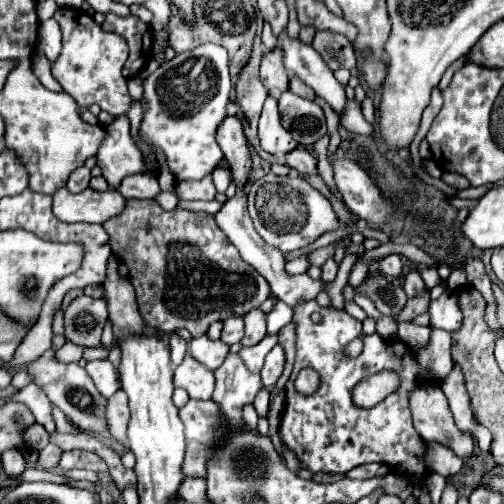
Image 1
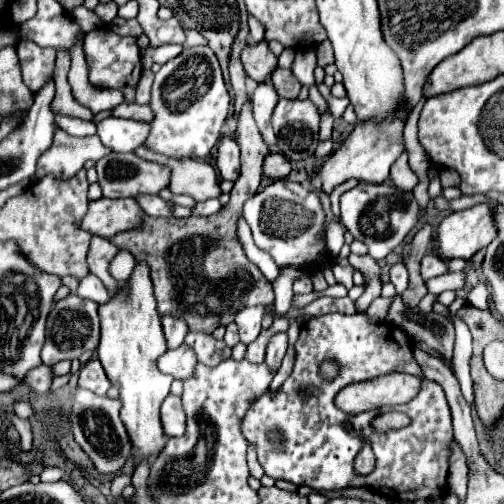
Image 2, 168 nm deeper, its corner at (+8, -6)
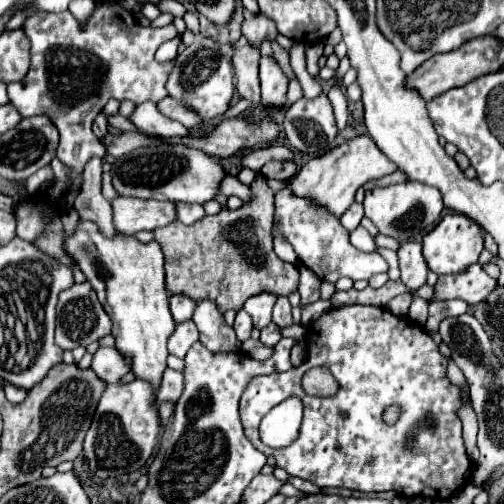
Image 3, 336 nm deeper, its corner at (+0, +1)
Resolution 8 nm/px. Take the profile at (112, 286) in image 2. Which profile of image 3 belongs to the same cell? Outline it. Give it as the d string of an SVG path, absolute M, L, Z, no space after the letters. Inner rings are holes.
M92 157L92 161L84 165L82 191L76 197L74 209L84 221L96 221L106 237L114 237L116 229L112 225L112 205L102 197L100 187L102 187L102 159Z

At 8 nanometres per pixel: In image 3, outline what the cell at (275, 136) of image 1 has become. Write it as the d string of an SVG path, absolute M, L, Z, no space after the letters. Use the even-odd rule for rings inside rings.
M260 57L260 85L264 105L282 107L286 103L288 77L282 73L274 57Z

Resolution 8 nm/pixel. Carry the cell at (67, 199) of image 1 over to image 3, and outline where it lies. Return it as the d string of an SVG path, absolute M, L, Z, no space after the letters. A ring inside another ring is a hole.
M116 197L114 207L114 227L124 235L134 235L138 231L154 231L158 227L176 221L176 205L170 201L136 201L130 197Z

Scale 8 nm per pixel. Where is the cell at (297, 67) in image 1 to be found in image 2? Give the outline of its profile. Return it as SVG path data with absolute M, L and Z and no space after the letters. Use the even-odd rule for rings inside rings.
M298 50L290 70L292 70L292 74L294 74L304 86L316 86L314 68L316 68L316 54L314 54L314 50Z

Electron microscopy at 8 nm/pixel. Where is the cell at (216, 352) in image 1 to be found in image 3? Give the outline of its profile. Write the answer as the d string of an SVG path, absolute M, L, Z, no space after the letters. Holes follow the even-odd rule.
M198 301L196 311L192 315L192 321L196 323L200 331L200 341L204 347L208 347L212 353L218 351L240 351L240 341L234 333L234 327L226 325L224 315L216 307L214 301Z

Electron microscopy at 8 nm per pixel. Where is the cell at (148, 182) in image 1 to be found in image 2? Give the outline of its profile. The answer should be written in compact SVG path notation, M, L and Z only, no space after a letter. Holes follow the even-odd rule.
M142 194L134 198L138 202L138 206L150 214L150 216L170 216L170 208L168 204L160 198L160 196L152 196L152 194Z

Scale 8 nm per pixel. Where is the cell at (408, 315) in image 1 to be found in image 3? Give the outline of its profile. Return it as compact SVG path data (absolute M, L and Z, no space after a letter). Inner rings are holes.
M396 296L386 305L386 309L388 309L390 313L394 313L394 315L401 317L408 315L408 307L410 307L410 299L400 296Z

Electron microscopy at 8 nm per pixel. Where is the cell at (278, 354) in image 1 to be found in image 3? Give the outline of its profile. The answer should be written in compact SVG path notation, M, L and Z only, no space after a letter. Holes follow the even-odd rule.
M278 297L276 305L274 305L274 315L272 321L280 327L290 327L292 325L292 307L288 303L288 297Z

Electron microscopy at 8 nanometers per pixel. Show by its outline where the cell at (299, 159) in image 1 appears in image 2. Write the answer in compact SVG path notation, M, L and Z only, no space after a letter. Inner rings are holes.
M270 152L264 160L264 174L272 180L278 180L278 178L286 178L292 170L292 164L290 160L280 154L280 152Z

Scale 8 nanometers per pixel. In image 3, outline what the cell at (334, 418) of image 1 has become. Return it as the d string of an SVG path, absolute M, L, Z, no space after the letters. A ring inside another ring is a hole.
M348 305L348 307L338 307L338 309L330 309L326 311L318 321L314 321L308 329L306 329L306 343L308 343L308 359L300 365L300 367L292 367L284 373L272 373L272 375L262 375L262 377L254 377L250 383L248 383L248 389L244 389L242 393L242 399L240 399L240 419L242 419L242 425L244 425L244 433L246 437L250 439L250 443L260 449L262 453L266 455L274 455L276 457L276 467L282 467L286 473L294 475L294 477L302 477L318 487L348 487L348 489L356 489L356 491L364 491L364 493L380 493L380 491L396 491L398 495L402 497L414 497L414 495L422 495L422 497L428 497L428 499L450 499L462 485L468 483L470 479L470 459L466 455L466 447L464 447L464 439L462 439L462 421L458 419L456 411L462 403L462 395L460 395L460 387L452 385L448 375L446 375L446 367L448 367L448 357L444 357L440 351L438 351L438 345L432 341L432 337L424 331L424 327L416 325L416 321L412 319L404 319L404 317L396 317L392 313L388 313L388 309L384 307L374 307L374 305ZM312 367L326 367L330 369L330 373L334 375L334 379L338 381L338 393L332 395L332 397L312 397L312 395L306 395L300 381L302 381L302 375L312 369ZM288 397L300 397L302 403L304 403L304 419L302 419L302 425L300 425L300 431L298 431L298 437L288 445L288 447L282 447L282 449L272 449L268 445L264 445L260 441L260 435L258 435L258 425L260 425L260 419L272 409L276 407L278 403L282 403L284 399ZM390 405L398 405L400 407L400 417L396 423L388 425L384 423L382 415L386 411L386 407Z

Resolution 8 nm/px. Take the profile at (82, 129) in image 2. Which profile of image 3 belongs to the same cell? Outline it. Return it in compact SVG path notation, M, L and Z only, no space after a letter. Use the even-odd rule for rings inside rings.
M100 113L100 115L96 117L96 121L94 121L92 129L94 129L94 133L96 133L96 137L98 137L98 139L104 139L104 137L108 135L108 119L106 119L106 115L104 115L104 113Z

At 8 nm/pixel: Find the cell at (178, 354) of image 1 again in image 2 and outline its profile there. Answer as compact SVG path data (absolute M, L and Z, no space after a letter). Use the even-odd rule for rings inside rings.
M162 318L162 328L170 350L178 348L184 342L184 336L188 334L188 326L184 324L184 320L176 320L176 318Z

